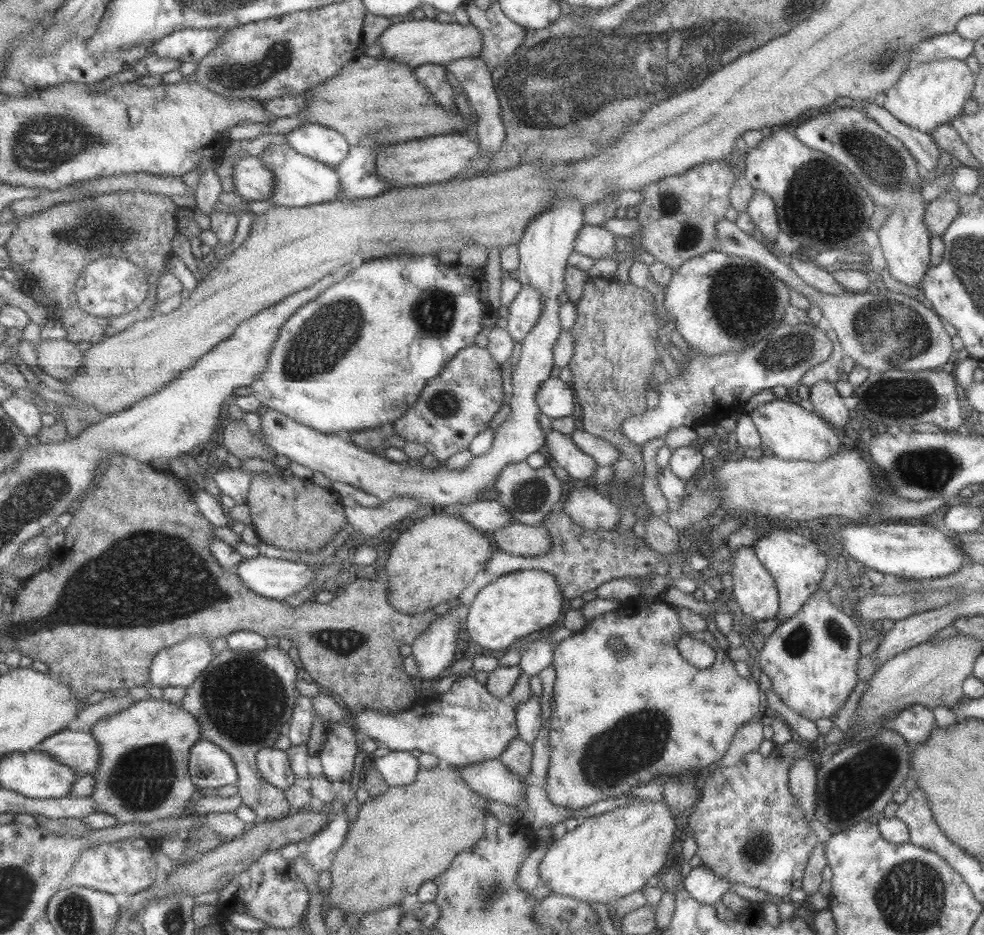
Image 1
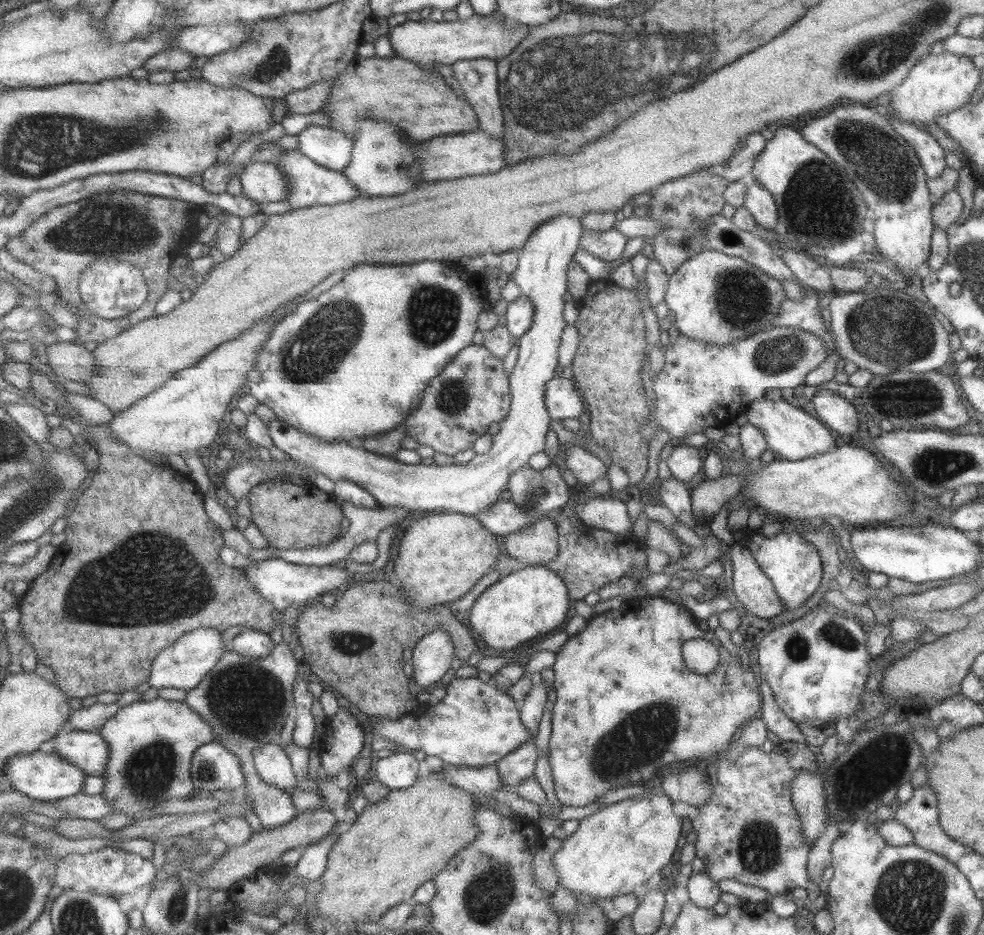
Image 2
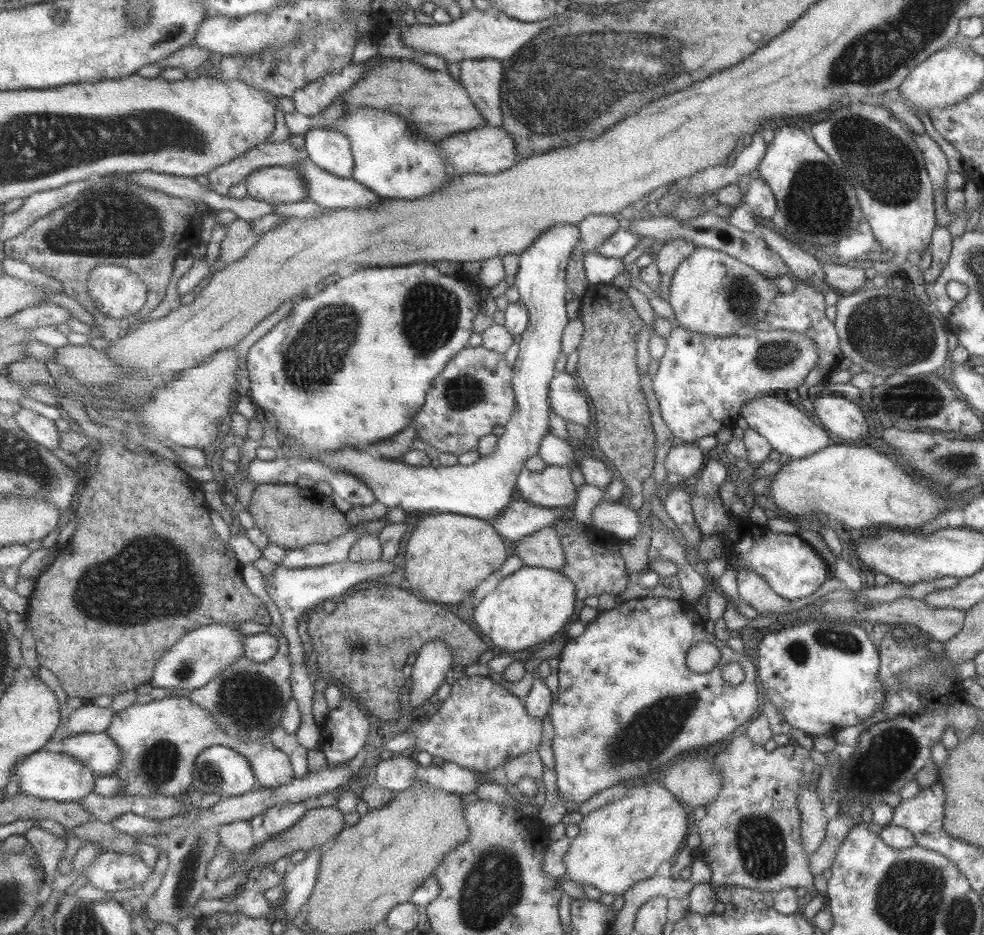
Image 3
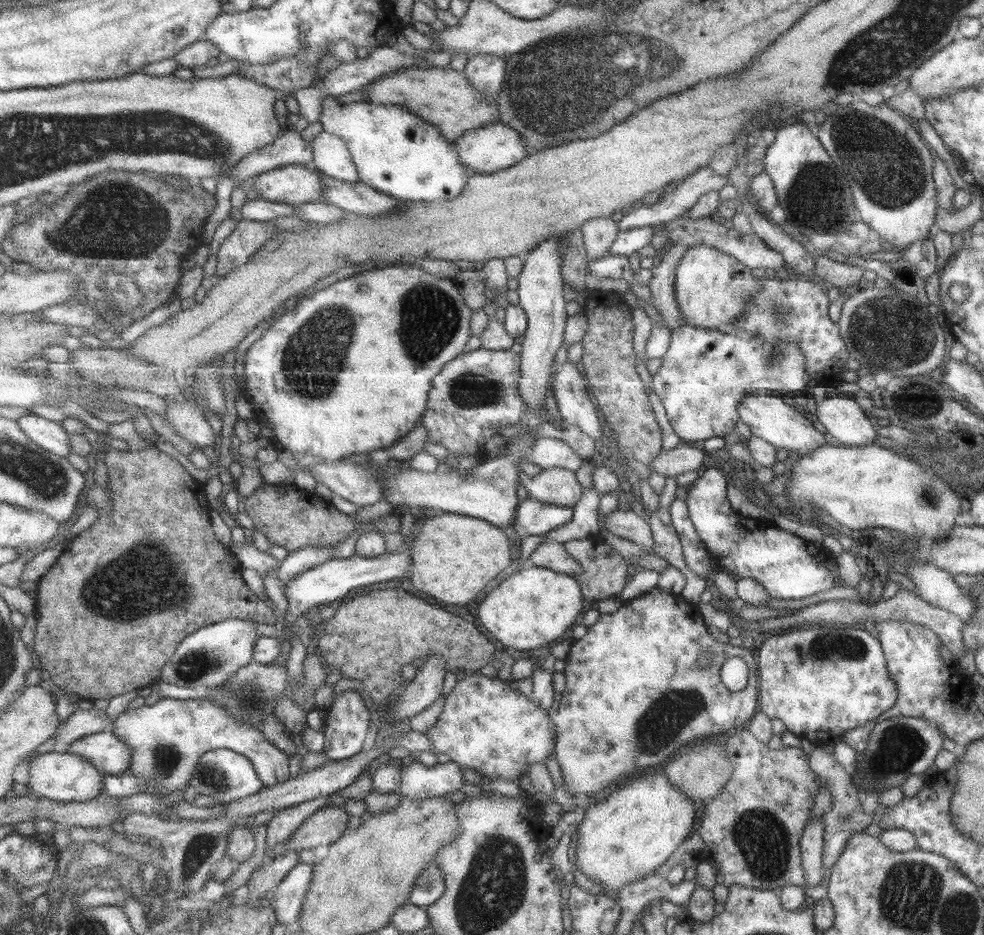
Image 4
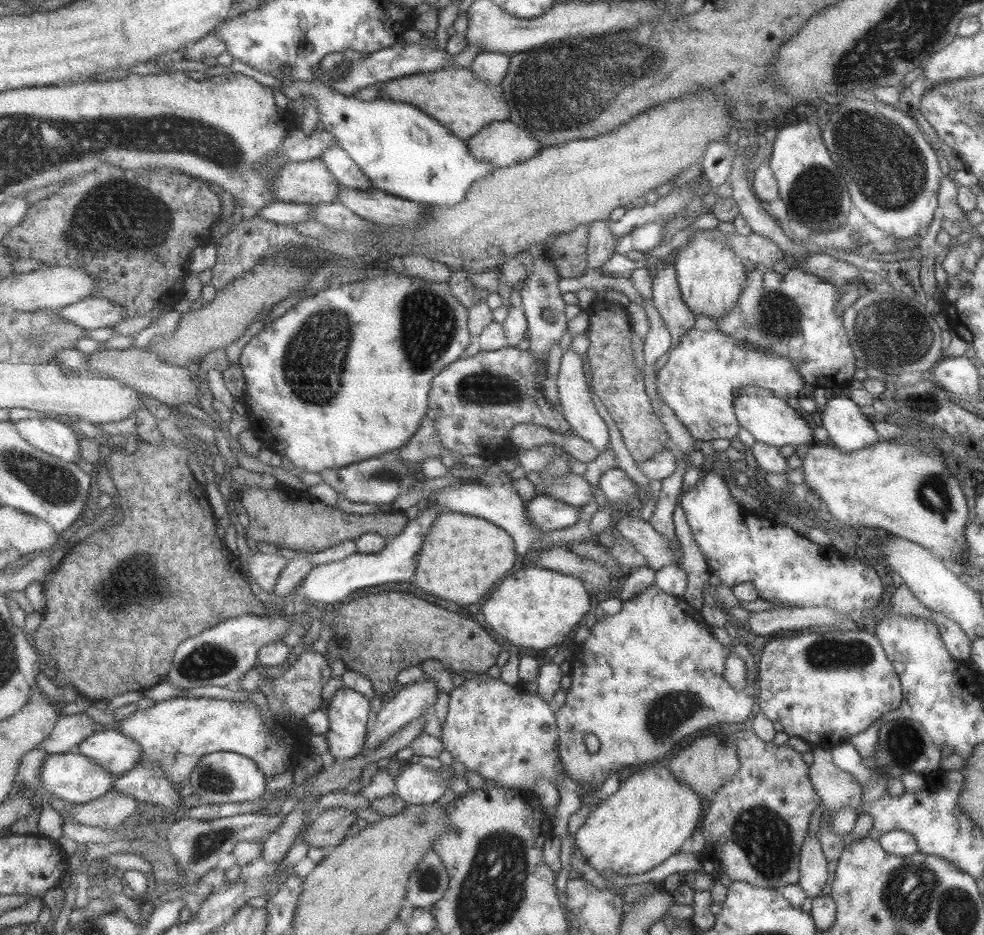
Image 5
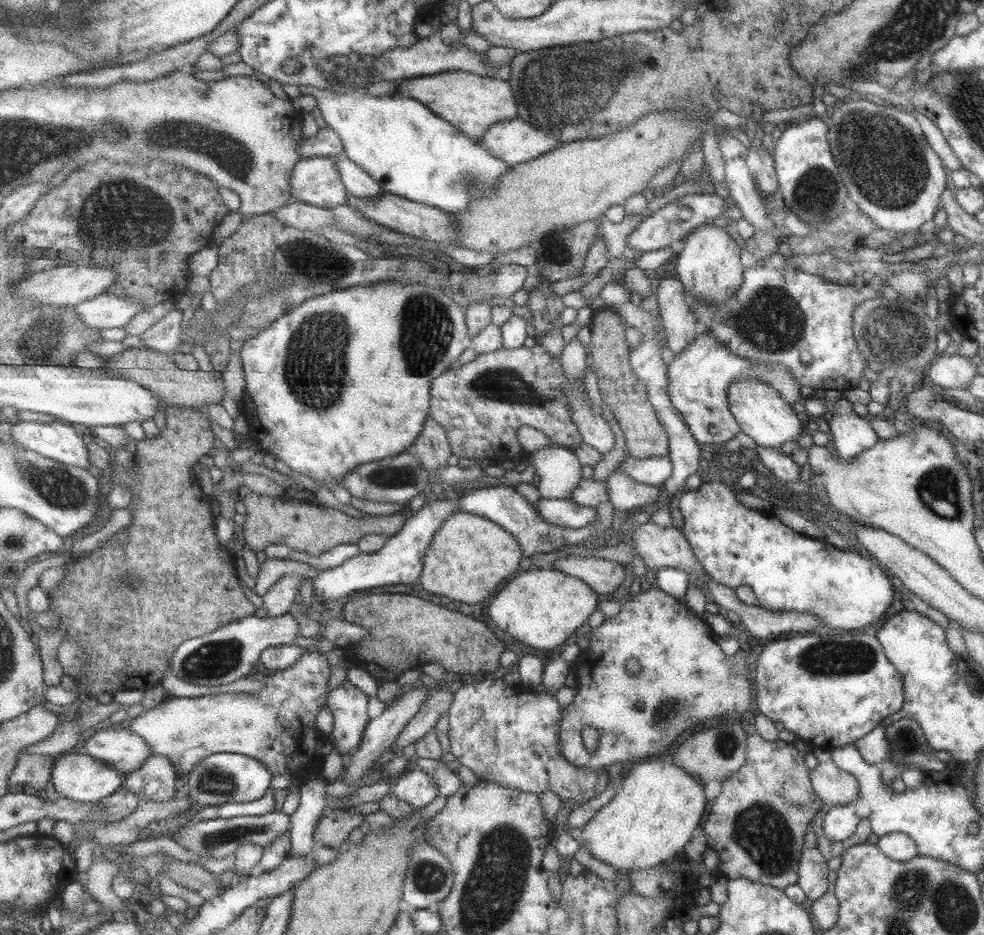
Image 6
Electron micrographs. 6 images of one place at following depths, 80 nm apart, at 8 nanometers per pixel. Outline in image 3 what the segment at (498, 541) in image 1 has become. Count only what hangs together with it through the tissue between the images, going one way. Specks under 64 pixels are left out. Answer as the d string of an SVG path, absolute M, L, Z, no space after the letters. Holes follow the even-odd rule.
M553 525L542 526L531 534L509 542L515 565L560 570L565 562L560 538Z

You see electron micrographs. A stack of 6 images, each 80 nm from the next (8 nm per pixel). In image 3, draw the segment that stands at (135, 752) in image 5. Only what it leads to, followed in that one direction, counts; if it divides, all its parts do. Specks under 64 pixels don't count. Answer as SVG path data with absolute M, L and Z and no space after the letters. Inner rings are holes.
M106 732L68 736L63 739L60 752L79 759L97 777L117 772L122 763L122 749Z

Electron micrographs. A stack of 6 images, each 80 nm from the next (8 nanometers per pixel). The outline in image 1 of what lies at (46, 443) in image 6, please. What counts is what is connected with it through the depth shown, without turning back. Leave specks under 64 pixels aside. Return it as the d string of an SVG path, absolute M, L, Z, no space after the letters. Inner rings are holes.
M14 392L14 394L2 401L1 405L15 421L15 424L18 424L27 435L36 436L41 430L43 410L39 410L32 403L28 394Z

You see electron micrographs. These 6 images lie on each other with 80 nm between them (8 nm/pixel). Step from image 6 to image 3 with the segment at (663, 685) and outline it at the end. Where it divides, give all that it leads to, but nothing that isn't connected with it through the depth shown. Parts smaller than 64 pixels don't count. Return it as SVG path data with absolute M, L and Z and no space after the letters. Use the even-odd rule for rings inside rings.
M638 597L637 599L629 599L623 601L617 608L613 607L606 611L599 611L593 621L587 624L581 635L571 638L566 637L564 646L559 654L559 666L557 666L557 700L550 706L547 717L553 727L553 739L550 747L554 756L553 770L556 776L556 787L561 794L561 798L567 802L583 803L591 796L606 790L607 788L616 786L623 780L634 780L640 782L641 776L647 776L647 772L651 768L664 766L669 760L676 760L684 753L693 751L714 751L722 740L730 739L735 733L740 731L745 724L751 721L760 710L761 703L759 702L759 693L757 692L757 672L752 664L751 658L743 656L741 652L734 652L730 647L727 647L725 642L717 639L713 633L707 633L704 629L705 620L694 612L694 609L687 602L683 602L680 598L670 600L665 597ZM695 641L709 641L713 643L719 650L719 661L709 673L697 674L689 671L685 667L685 656L687 649ZM729 663L739 663L743 669L745 678L741 680L741 684L736 687L729 686L721 678L721 670Z

